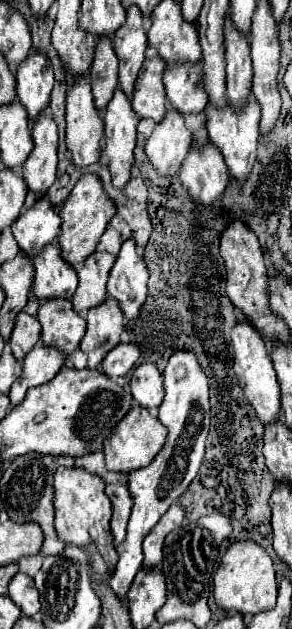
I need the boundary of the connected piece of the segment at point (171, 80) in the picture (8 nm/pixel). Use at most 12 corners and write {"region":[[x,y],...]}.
{"region":[[201,61],[167,67],[163,75],[169,103],[201,113],[207,93]]}

